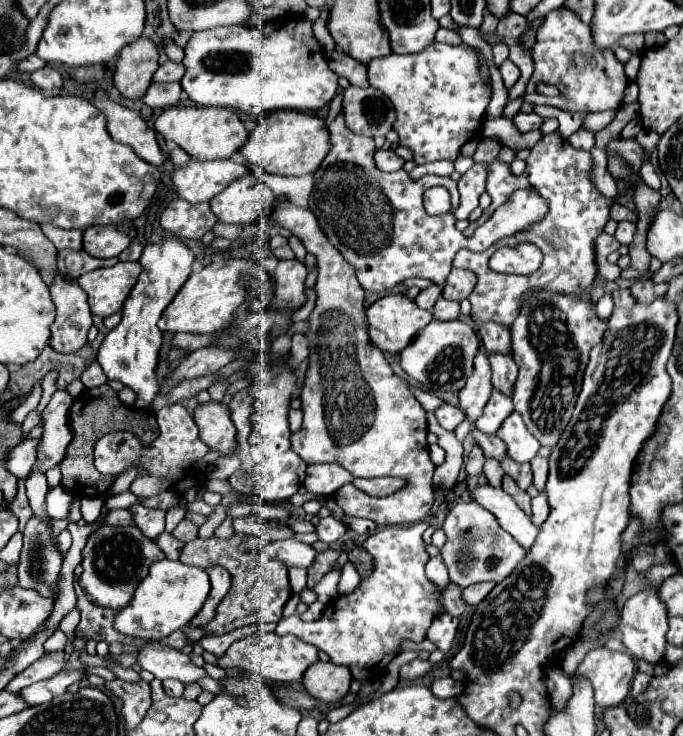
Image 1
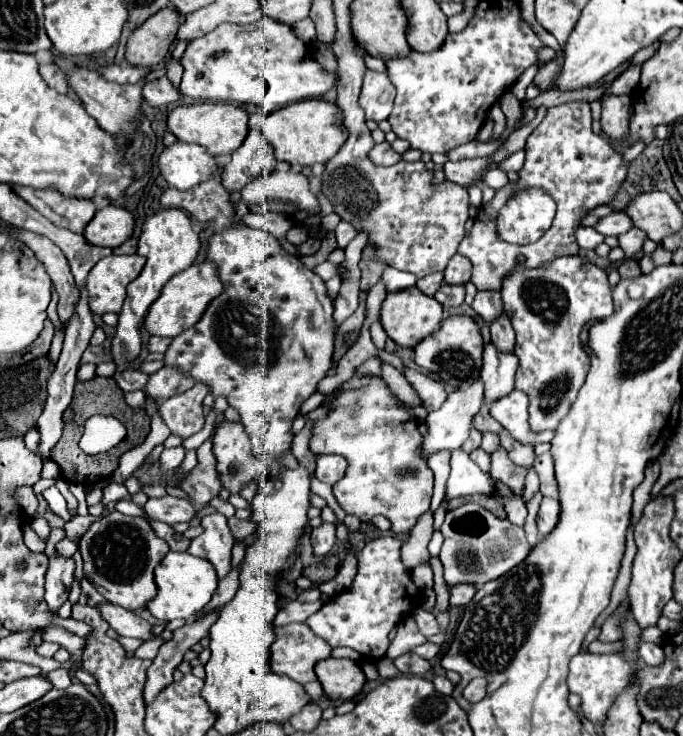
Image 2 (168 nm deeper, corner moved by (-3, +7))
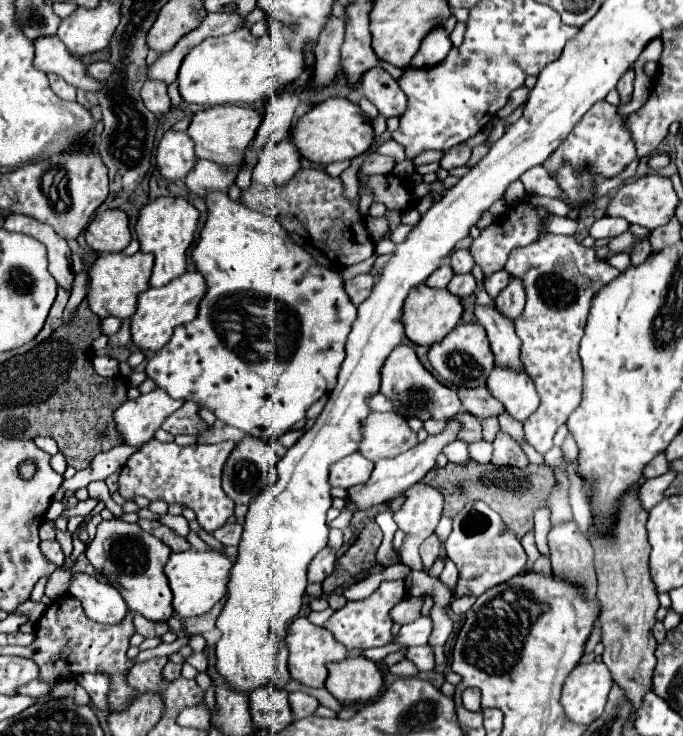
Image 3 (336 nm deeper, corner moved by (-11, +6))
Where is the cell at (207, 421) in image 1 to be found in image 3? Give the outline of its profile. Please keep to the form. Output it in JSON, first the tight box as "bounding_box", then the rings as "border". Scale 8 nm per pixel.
{"bounding_box":[223,438,277,504],"border":[[[245,438],[235,446],[231,456],[227,458],[227,464],[223,468],[223,490],[235,504],[251,504],[255,496],[259,496],[267,486],[271,486],[277,480],[277,462],[273,448],[259,440],[259,438]]]}

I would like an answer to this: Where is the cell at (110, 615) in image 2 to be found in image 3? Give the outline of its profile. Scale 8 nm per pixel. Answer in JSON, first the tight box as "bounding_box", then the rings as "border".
{"bounding_box":[69,570,127,624],"border":[[[75,570],[71,574],[69,592],[81,602],[87,618],[101,624],[115,624],[123,620],[127,612],[127,604],[119,590],[97,576]]]}

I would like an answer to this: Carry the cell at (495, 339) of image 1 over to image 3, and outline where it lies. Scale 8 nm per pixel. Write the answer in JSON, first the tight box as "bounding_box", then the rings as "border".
{"bounding_box":[485,270,511,298],"border":[[[499,270],[499,272],[493,272],[491,276],[487,276],[487,278],[485,278],[485,290],[487,290],[487,294],[489,294],[491,298],[495,298],[495,296],[503,290],[503,286],[507,284],[509,278],[511,278],[511,276],[509,276],[505,270]]]}

